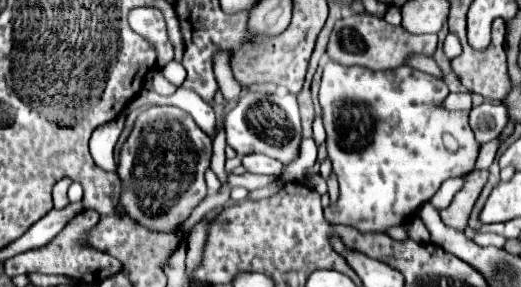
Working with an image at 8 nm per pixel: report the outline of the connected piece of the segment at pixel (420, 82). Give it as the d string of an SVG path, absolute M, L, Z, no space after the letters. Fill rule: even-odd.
M336 62L324 64L320 84L320 106L326 126L326 144L332 168L340 182L340 196L336 204L324 210L332 224L354 226L360 232L386 232L392 226L404 224L414 216L420 204L428 202L444 180L462 176L474 170L480 150L478 140L468 124L468 110L446 110L442 106L448 96L448 86L420 70L400 66L394 70L372 72L362 66L342 66Z

